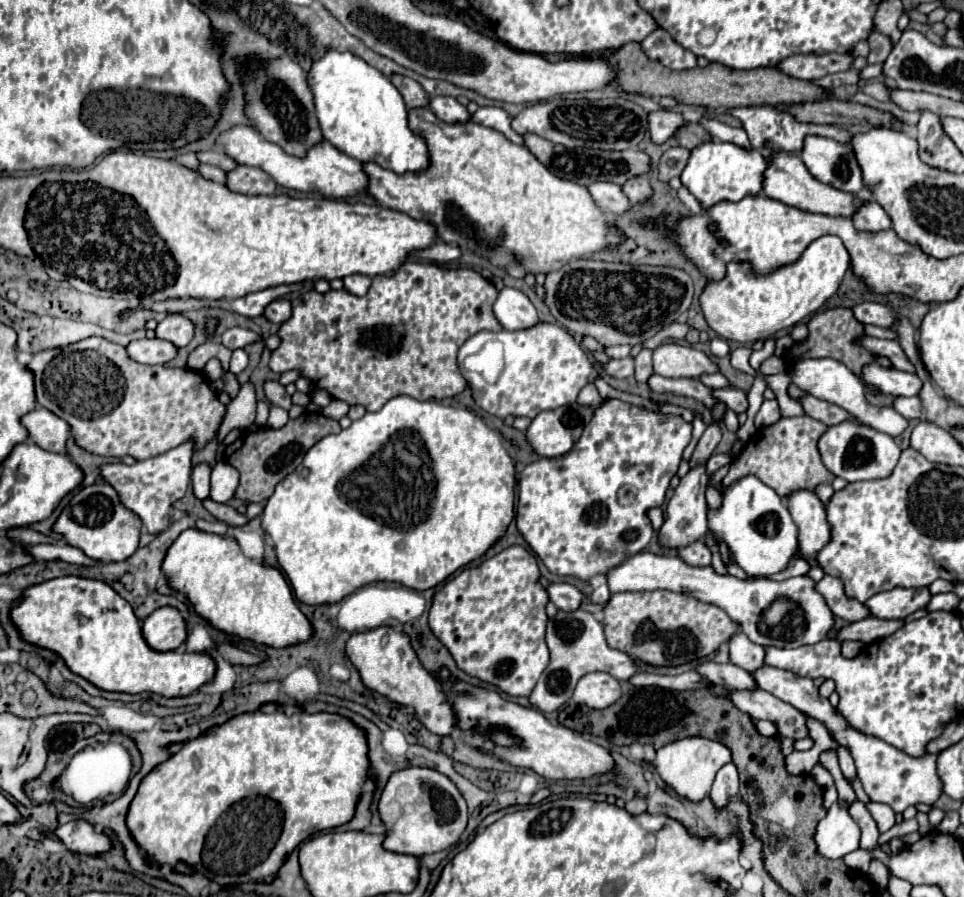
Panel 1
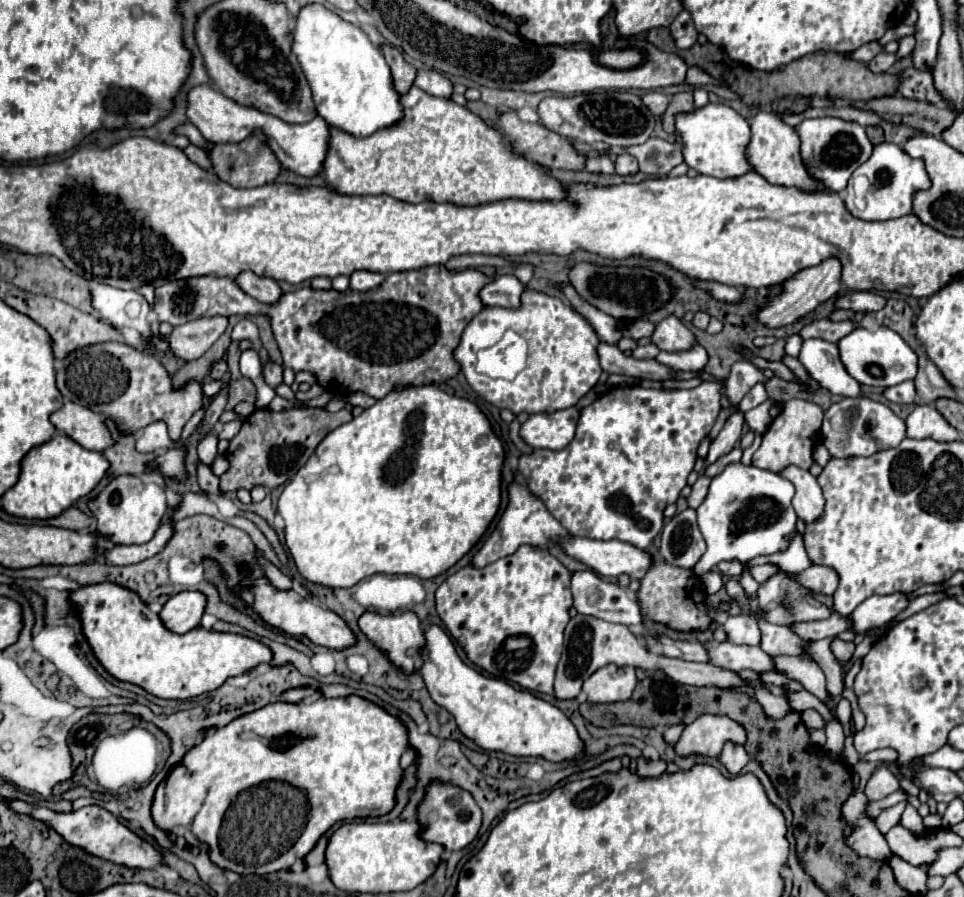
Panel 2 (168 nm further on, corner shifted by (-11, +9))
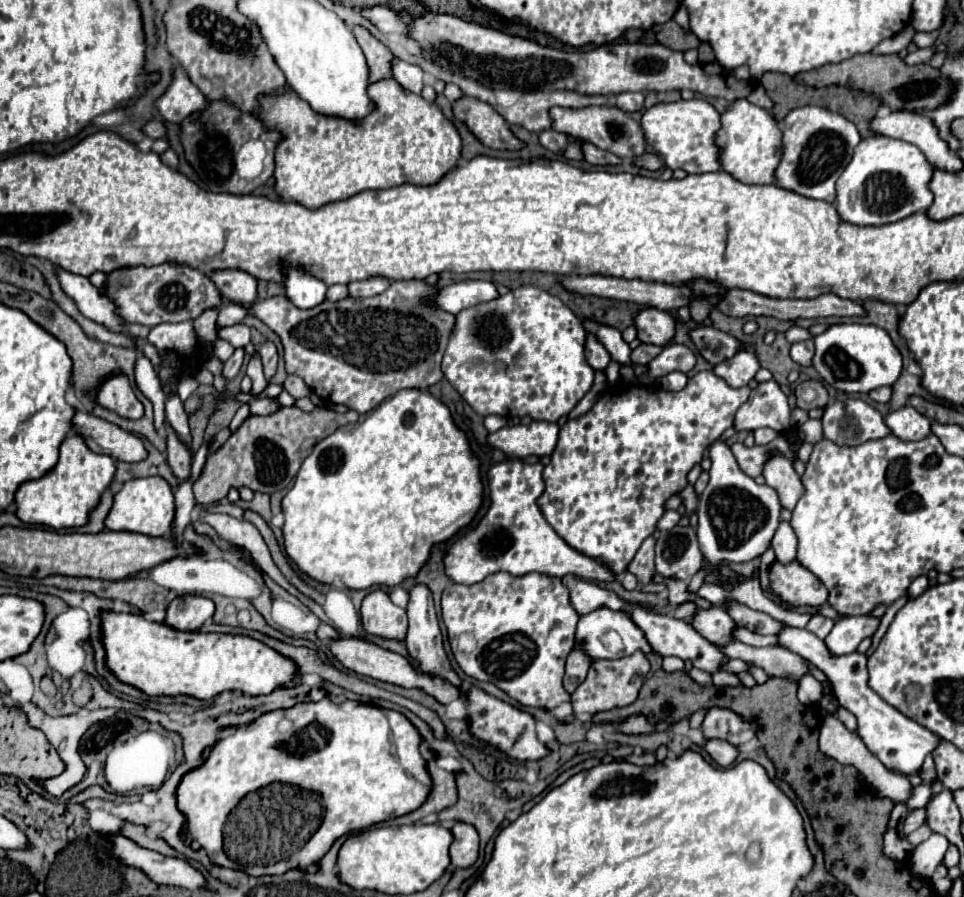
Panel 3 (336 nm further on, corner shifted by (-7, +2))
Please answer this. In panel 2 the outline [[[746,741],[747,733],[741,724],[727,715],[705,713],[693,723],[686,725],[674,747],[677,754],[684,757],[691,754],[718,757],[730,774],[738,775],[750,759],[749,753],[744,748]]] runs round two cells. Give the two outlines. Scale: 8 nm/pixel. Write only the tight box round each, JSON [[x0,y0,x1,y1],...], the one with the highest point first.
[[674,713,745,757],[718,741,750,775]]

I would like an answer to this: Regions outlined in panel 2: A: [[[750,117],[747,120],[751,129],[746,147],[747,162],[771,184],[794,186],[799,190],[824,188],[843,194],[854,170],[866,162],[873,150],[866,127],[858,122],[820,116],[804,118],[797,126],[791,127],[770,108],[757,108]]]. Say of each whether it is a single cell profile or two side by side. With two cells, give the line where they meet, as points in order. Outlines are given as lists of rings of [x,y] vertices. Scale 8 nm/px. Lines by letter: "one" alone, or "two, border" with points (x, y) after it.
A: two, border (794, 127), (799, 138), (799, 154), (802, 164), (806, 171), (823, 187)

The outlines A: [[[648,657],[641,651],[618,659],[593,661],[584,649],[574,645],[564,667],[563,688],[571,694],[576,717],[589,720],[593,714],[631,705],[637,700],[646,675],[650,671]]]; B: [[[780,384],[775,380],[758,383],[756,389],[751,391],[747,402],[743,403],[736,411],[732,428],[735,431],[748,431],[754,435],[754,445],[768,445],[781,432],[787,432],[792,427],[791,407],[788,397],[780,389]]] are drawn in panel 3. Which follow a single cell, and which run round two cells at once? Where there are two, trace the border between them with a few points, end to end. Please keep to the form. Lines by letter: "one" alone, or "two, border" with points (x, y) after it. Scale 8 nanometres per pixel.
A: two, border (594, 661), (588, 668), (586, 677), (571, 694)
B: two, border (751, 431), (755, 428), (767, 426), (778, 433)

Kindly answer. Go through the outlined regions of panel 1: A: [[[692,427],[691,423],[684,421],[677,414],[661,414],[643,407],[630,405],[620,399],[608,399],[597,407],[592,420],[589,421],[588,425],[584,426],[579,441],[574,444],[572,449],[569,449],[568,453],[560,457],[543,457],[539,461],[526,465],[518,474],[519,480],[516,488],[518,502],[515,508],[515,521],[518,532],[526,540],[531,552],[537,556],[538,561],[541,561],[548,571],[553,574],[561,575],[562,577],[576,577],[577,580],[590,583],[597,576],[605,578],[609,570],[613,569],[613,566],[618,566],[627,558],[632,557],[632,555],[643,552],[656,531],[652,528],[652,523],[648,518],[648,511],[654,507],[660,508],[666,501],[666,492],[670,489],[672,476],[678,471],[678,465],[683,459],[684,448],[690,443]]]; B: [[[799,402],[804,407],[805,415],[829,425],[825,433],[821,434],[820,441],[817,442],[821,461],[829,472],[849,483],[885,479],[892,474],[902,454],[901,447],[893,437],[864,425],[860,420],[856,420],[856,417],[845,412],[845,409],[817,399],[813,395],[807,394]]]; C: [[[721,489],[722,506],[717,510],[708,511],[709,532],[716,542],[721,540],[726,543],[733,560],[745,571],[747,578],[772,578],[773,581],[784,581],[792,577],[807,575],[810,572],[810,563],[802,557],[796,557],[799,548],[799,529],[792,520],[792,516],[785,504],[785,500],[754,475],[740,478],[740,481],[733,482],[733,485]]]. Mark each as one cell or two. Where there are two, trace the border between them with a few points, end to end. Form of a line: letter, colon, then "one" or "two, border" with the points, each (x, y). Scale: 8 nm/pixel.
A: one
B: two, border (860, 422), (856, 423), (846, 420), (829, 426)
C: two, border (795, 559), (786, 568), (774, 573), (771, 577)

